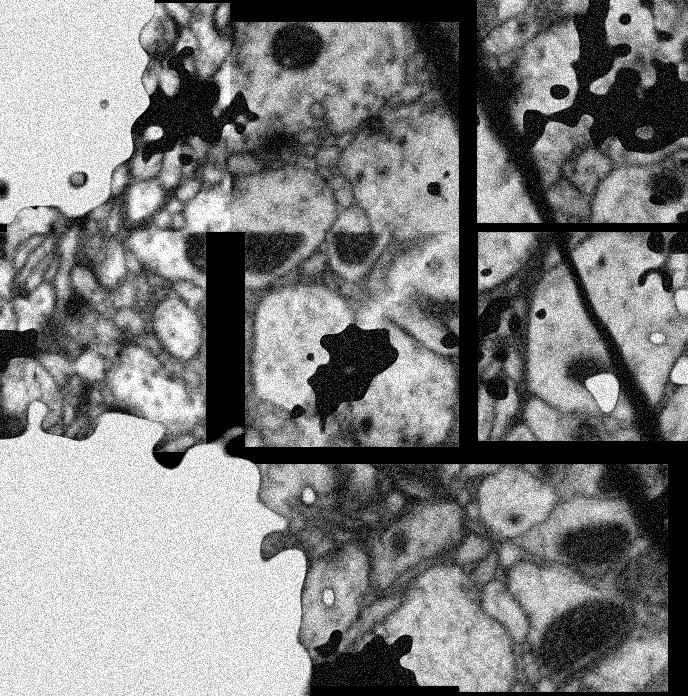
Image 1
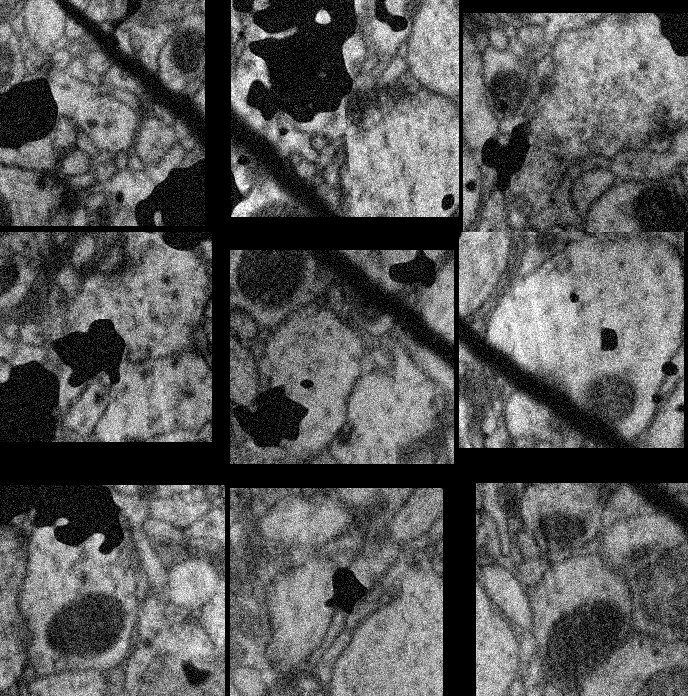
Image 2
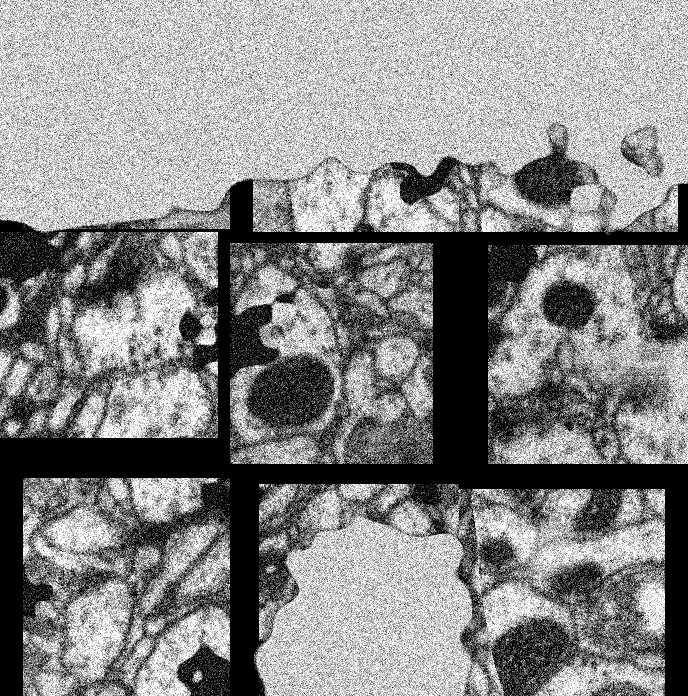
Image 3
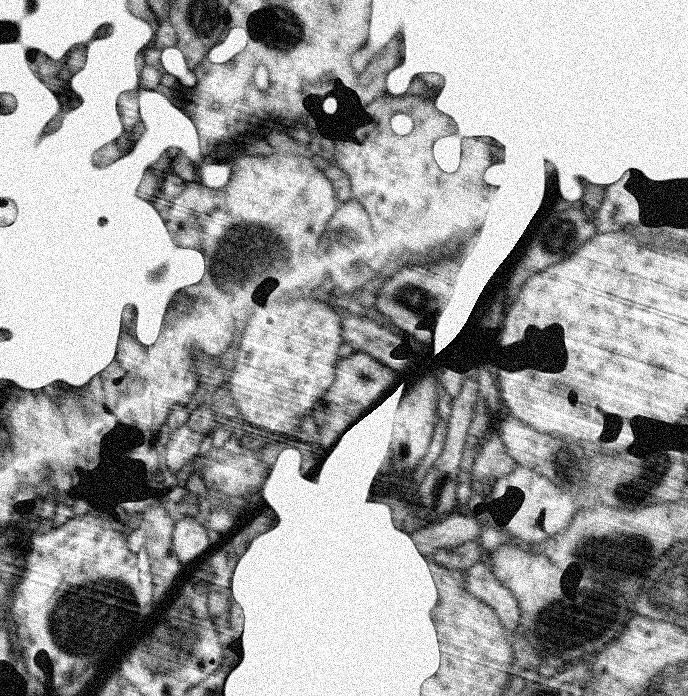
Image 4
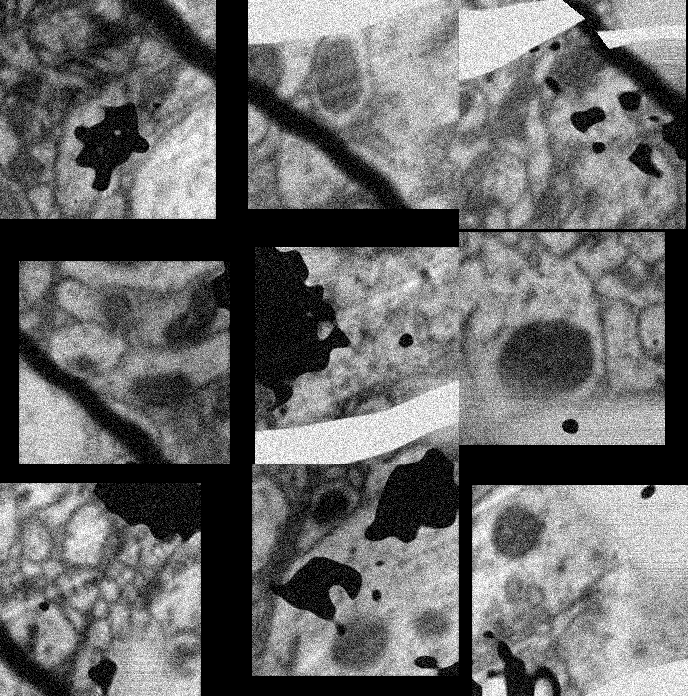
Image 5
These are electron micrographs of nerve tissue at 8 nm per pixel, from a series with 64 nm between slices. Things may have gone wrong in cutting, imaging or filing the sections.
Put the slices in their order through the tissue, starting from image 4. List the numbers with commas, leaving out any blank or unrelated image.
4, 1, 5, 3, 2

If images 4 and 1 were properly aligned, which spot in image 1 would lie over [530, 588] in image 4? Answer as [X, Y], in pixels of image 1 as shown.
[539, 602]

